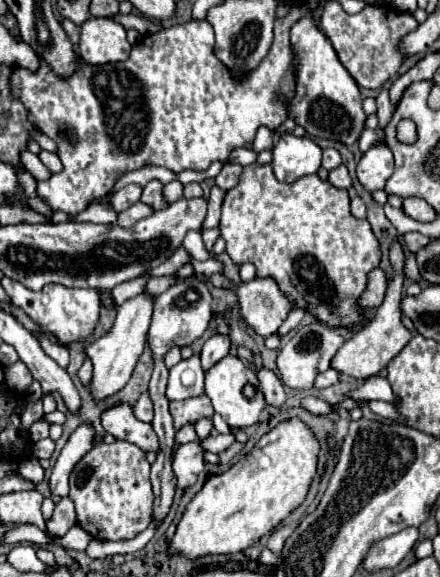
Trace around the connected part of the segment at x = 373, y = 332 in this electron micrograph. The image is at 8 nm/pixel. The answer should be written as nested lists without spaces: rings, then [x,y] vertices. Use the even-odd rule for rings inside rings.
[[[393,240],[391,246],[389,246],[389,260],[391,260],[391,266],[393,266],[393,276],[387,284],[387,292],[385,292],[385,300],[383,304],[377,308],[377,314],[375,318],[363,326],[361,330],[355,332],[355,336],[343,344],[343,348],[339,348],[339,352],[335,354],[331,366],[347,376],[353,376],[357,380],[365,380],[373,374],[379,374],[387,362],[391,362],[403,348],[405,344],[411,340],[413,332],[409,332],[403,324],[401,324],[401,312],[399,312],[399,300],[401,300],[401,294],[403,294],[403,264],[405,264],[405,252],[403,252],[403,246],[399,244],[399,240]]]

